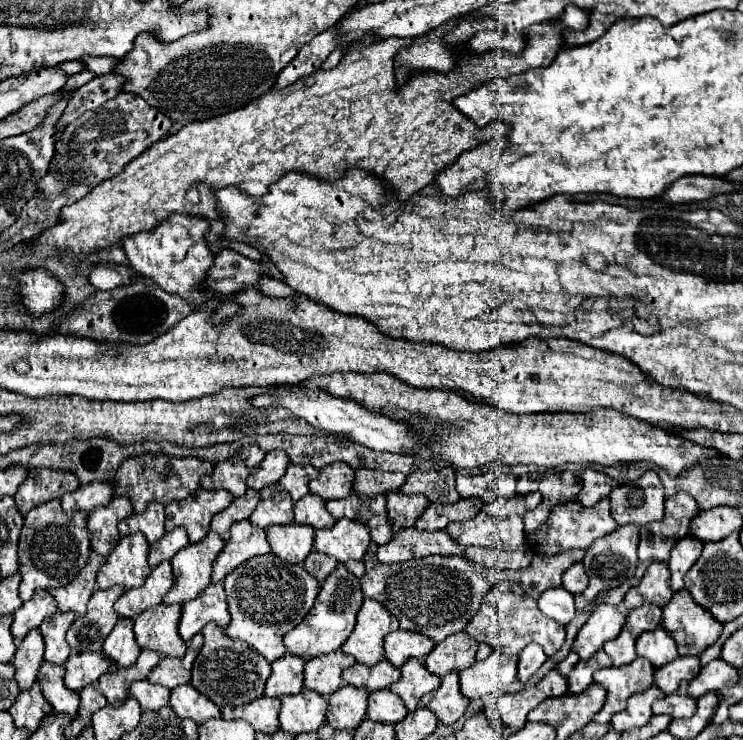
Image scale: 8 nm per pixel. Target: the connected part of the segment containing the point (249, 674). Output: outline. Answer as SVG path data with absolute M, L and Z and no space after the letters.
M209 623L203 629L203 637L205 645L193 663L191 685L207 699L211 699L219 709L225 705L241 707L261 697L265 681L271 673L269 661L261 653L255 653L255 649L251 649L245 641L227 637L225 631L215 623Z

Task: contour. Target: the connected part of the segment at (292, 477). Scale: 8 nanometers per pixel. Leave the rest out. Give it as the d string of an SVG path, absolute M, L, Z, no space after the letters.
M289 465L279 483L283 485L283 489L289 491L293 501L299 501L301 497L305 497L309 493L307 485L311 479L317 477L317 473L319 473L319 469L309 467L309 465Z

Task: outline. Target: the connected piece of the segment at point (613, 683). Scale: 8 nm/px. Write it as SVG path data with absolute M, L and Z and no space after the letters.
M637 657L633 663L621 667L599 669L593 681L607 689L607 701L603 709L593 717L593 721L609 723L615 713L625 709L627 697L647 691L653 685L653 665L647 659Z

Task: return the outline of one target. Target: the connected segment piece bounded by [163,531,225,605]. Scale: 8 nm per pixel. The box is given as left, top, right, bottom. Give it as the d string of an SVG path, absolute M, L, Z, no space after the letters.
M209 531L199 543L187 545L175 553L171 559L173 587L163 597L163 603L183 605L195 599L211 583L213 561L223 551L223 547L223 539L215 531Z

